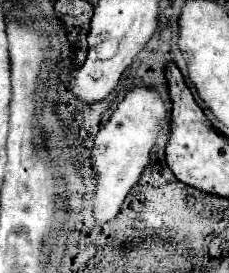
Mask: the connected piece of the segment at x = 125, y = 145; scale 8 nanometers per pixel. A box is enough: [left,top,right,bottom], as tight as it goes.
[91,85,165,225]

